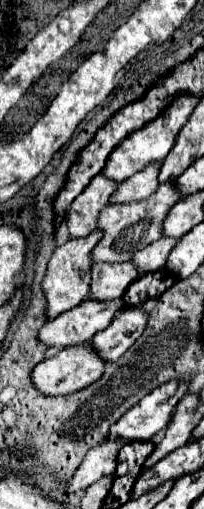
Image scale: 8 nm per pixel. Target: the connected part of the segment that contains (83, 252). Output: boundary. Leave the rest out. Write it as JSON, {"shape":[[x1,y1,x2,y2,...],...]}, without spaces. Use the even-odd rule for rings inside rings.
{"shape":[[92,232,90,236,86,238,72,238,68,240,66,244,58,246,50,258,50,264,48,264,48,272,46,272,46,278,42,282,42,288,44,288,44,294,46,294,46,300,48,300,48,308,46,308,46,314,48,318,56,318,60,312,64,310,70,310,72,306,80,304,84,298,88,298,88,292,90,292,90,274,92,274,92,248,100,242,102,238,102,232]]}

